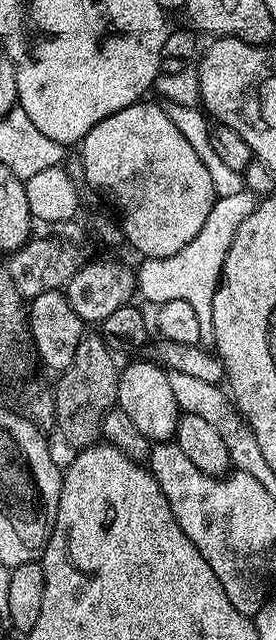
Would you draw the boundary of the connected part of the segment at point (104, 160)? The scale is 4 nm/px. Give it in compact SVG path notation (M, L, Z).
M142 101L131 104L127 109L119 109L119 113L99 121L99 125L95 125L95 129L91 129L91 133L85 135L79 144L79 150L81 150L81 167L85 170L86 181L99 194L106 195L111 202L117 203L118 209L121 210L119 226L123 232L124 242L129 242L138 251L138 256L146 259L171 257L171 253L179 253L179 249L183 249L183 245L187 245L187 241L191 241L191 237L195 237L195 233L199 233L199 229L203 229L203 221L207 221L207 213L211 213L213 203L219 198L219 191L213 188L213 175L209 172L208 165L205 164L208 162L195 149L191 149L187 137L183 137L183 133L179 133L179 129L175 129L175 124L171 122L171 117L167 117L164 106L156 107L153 103Z

